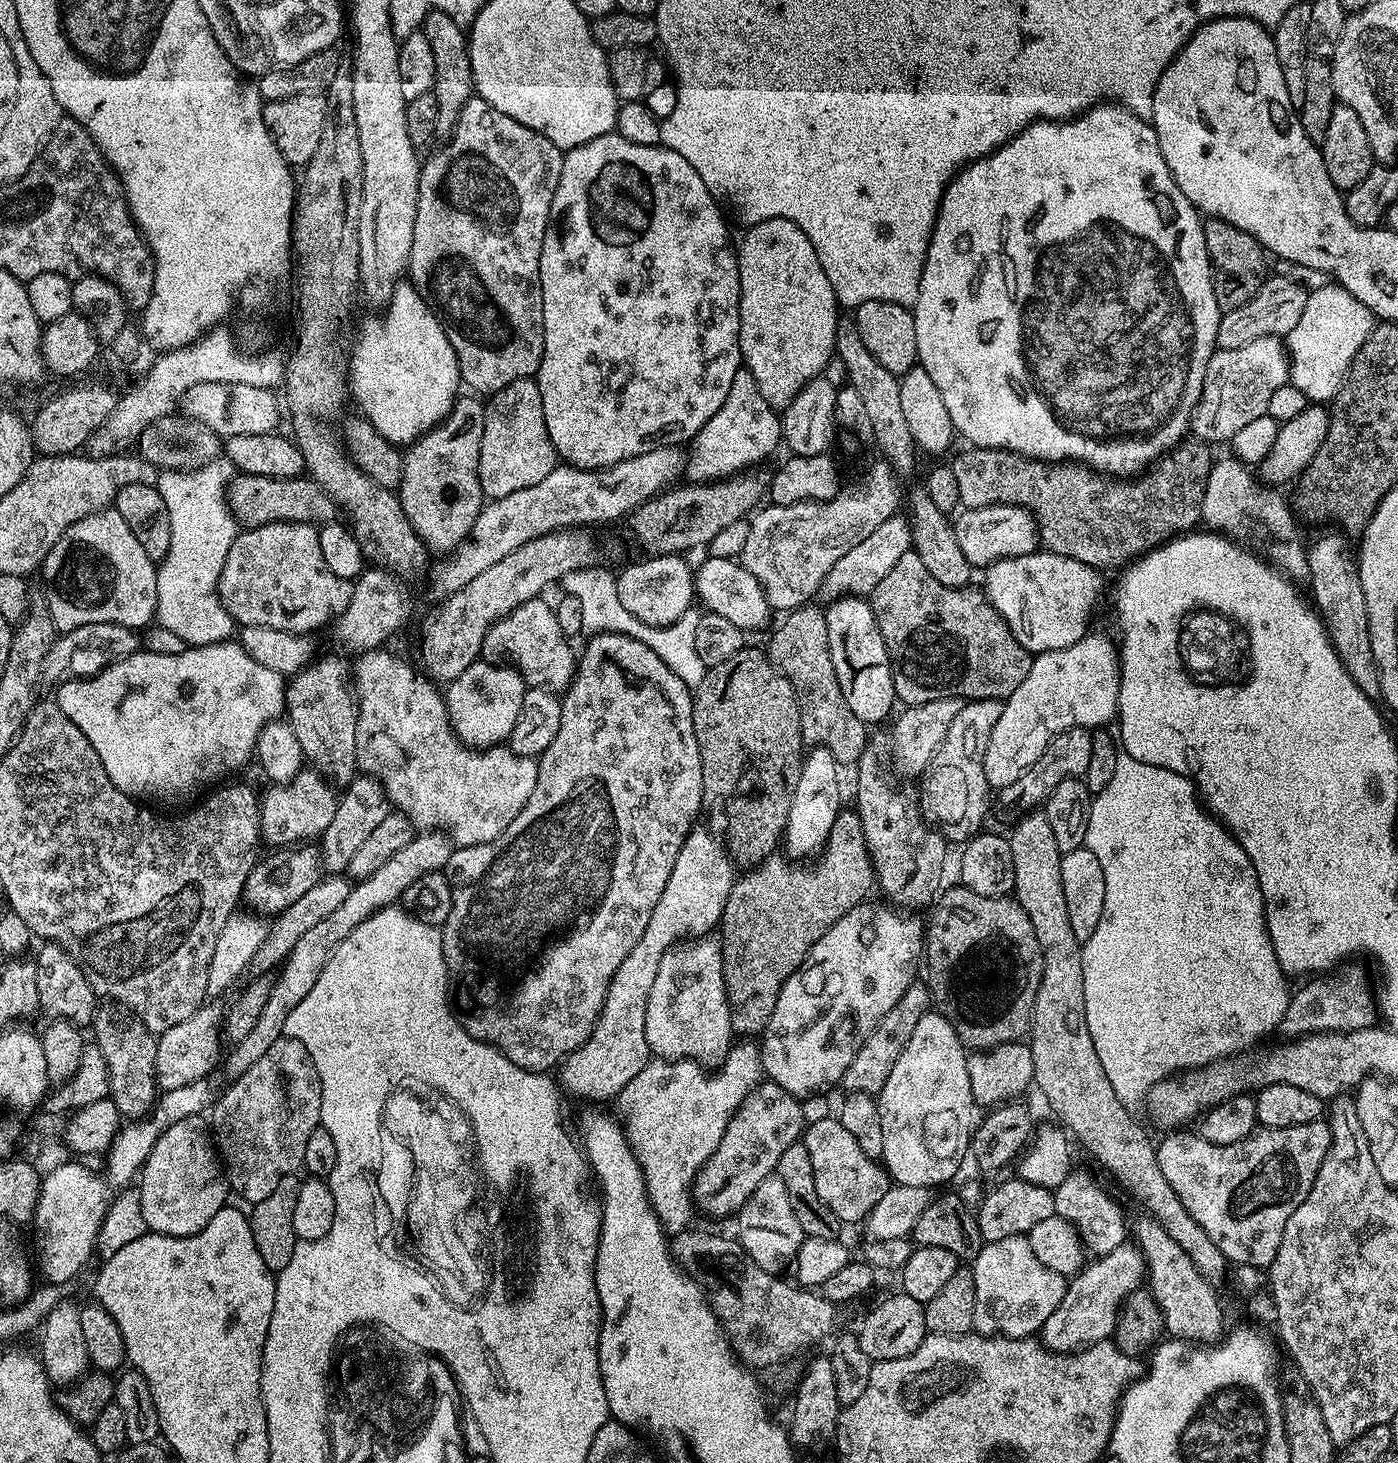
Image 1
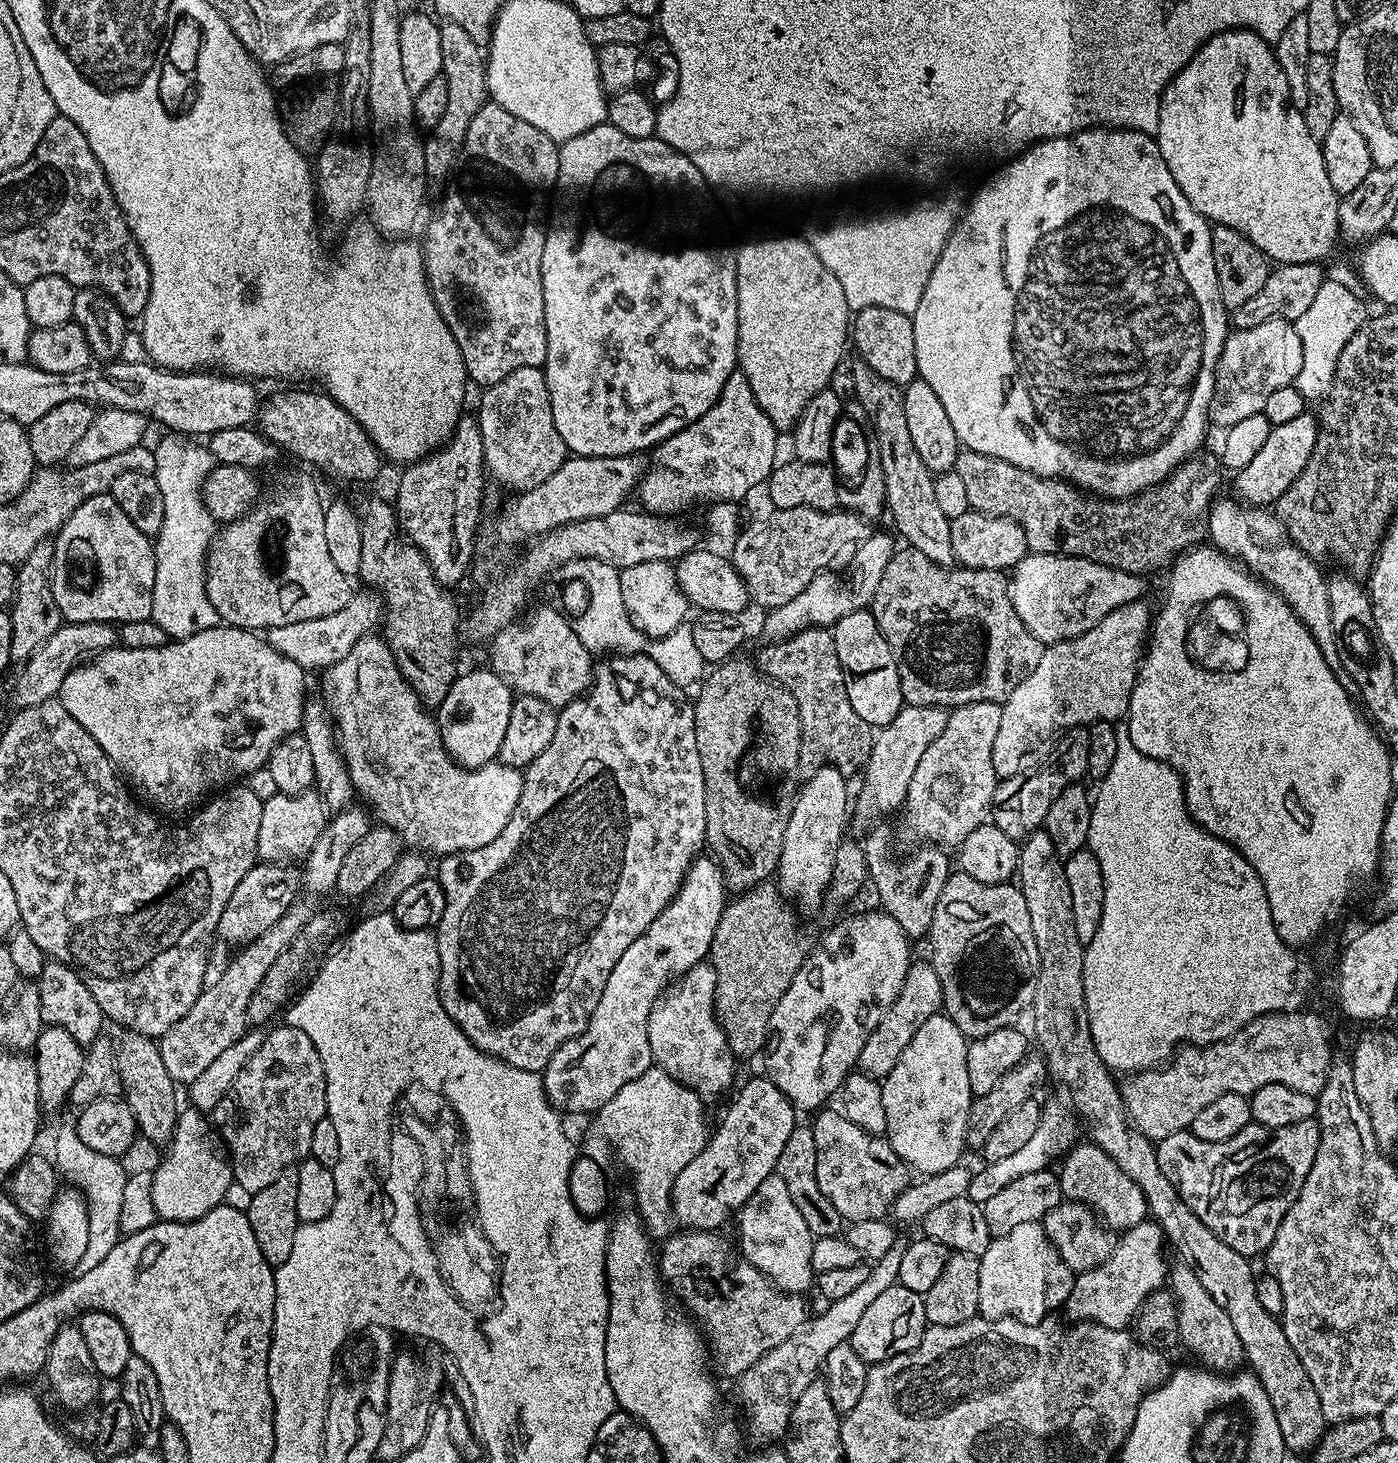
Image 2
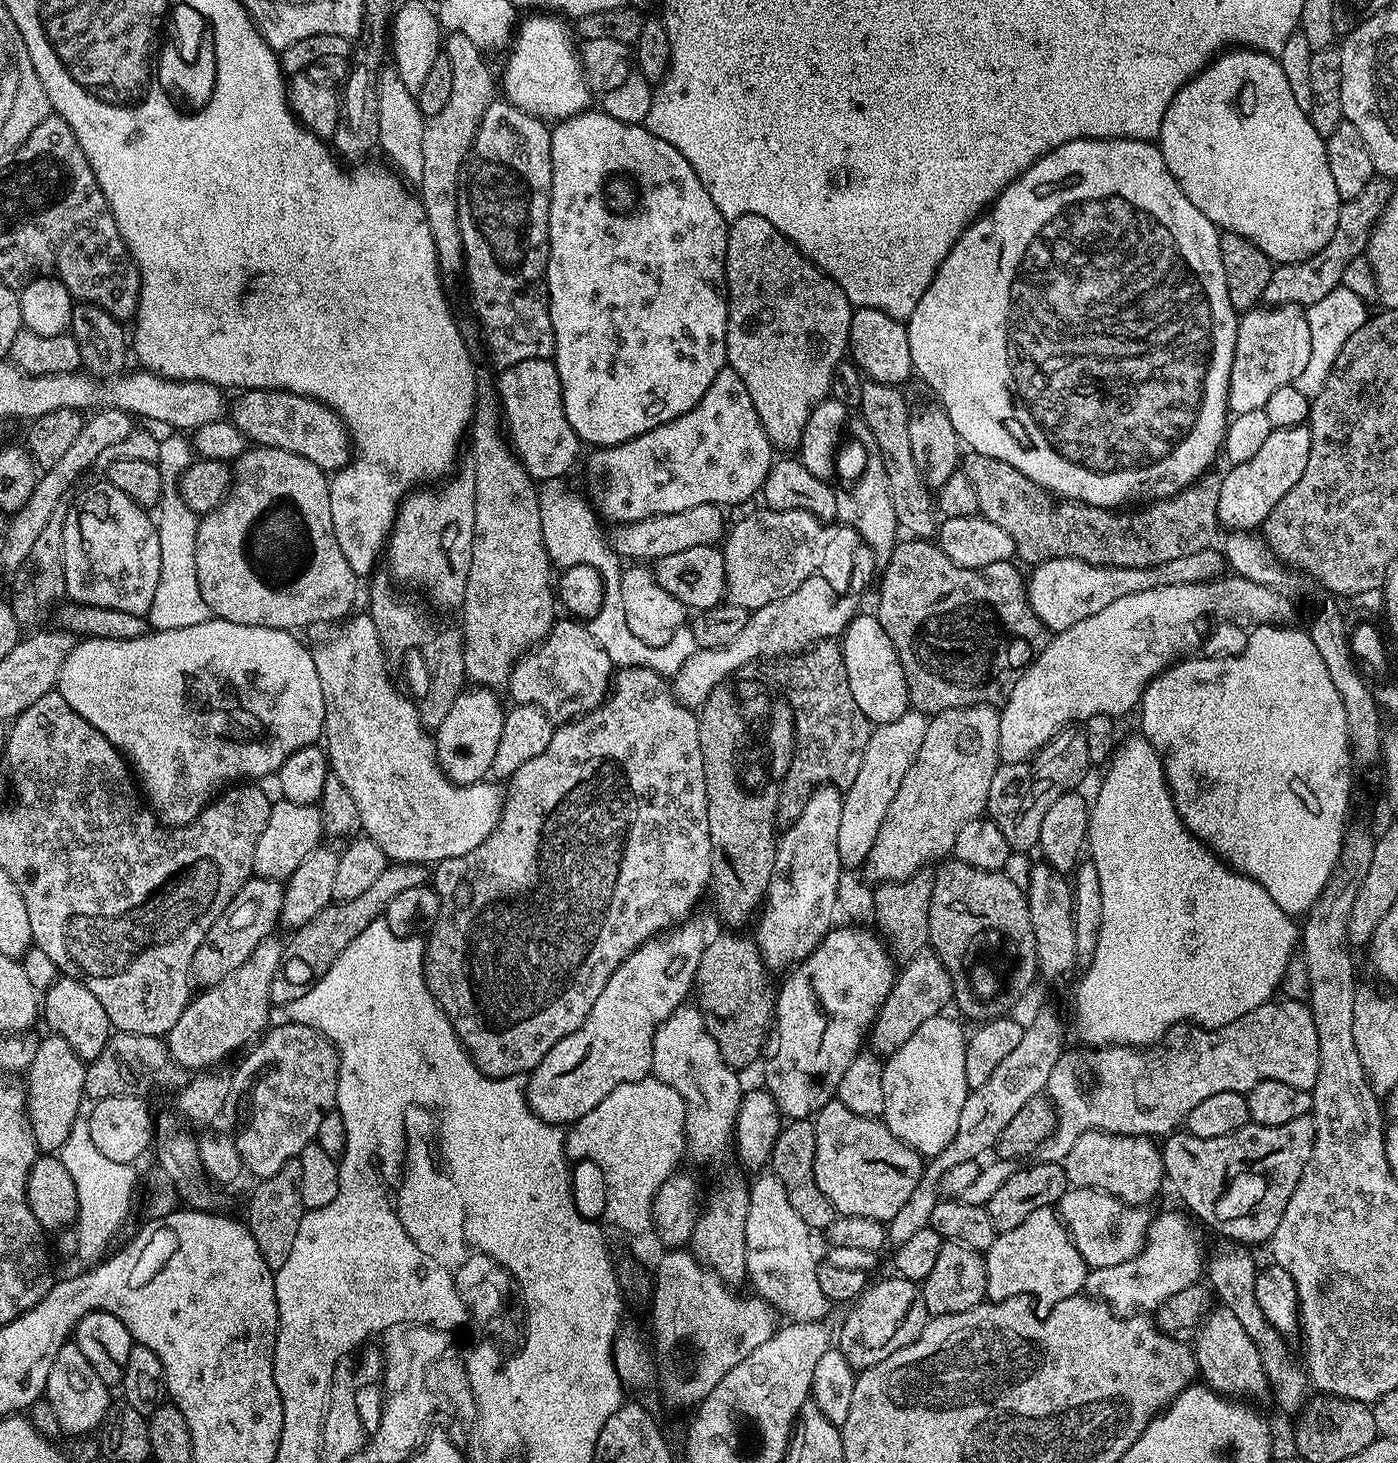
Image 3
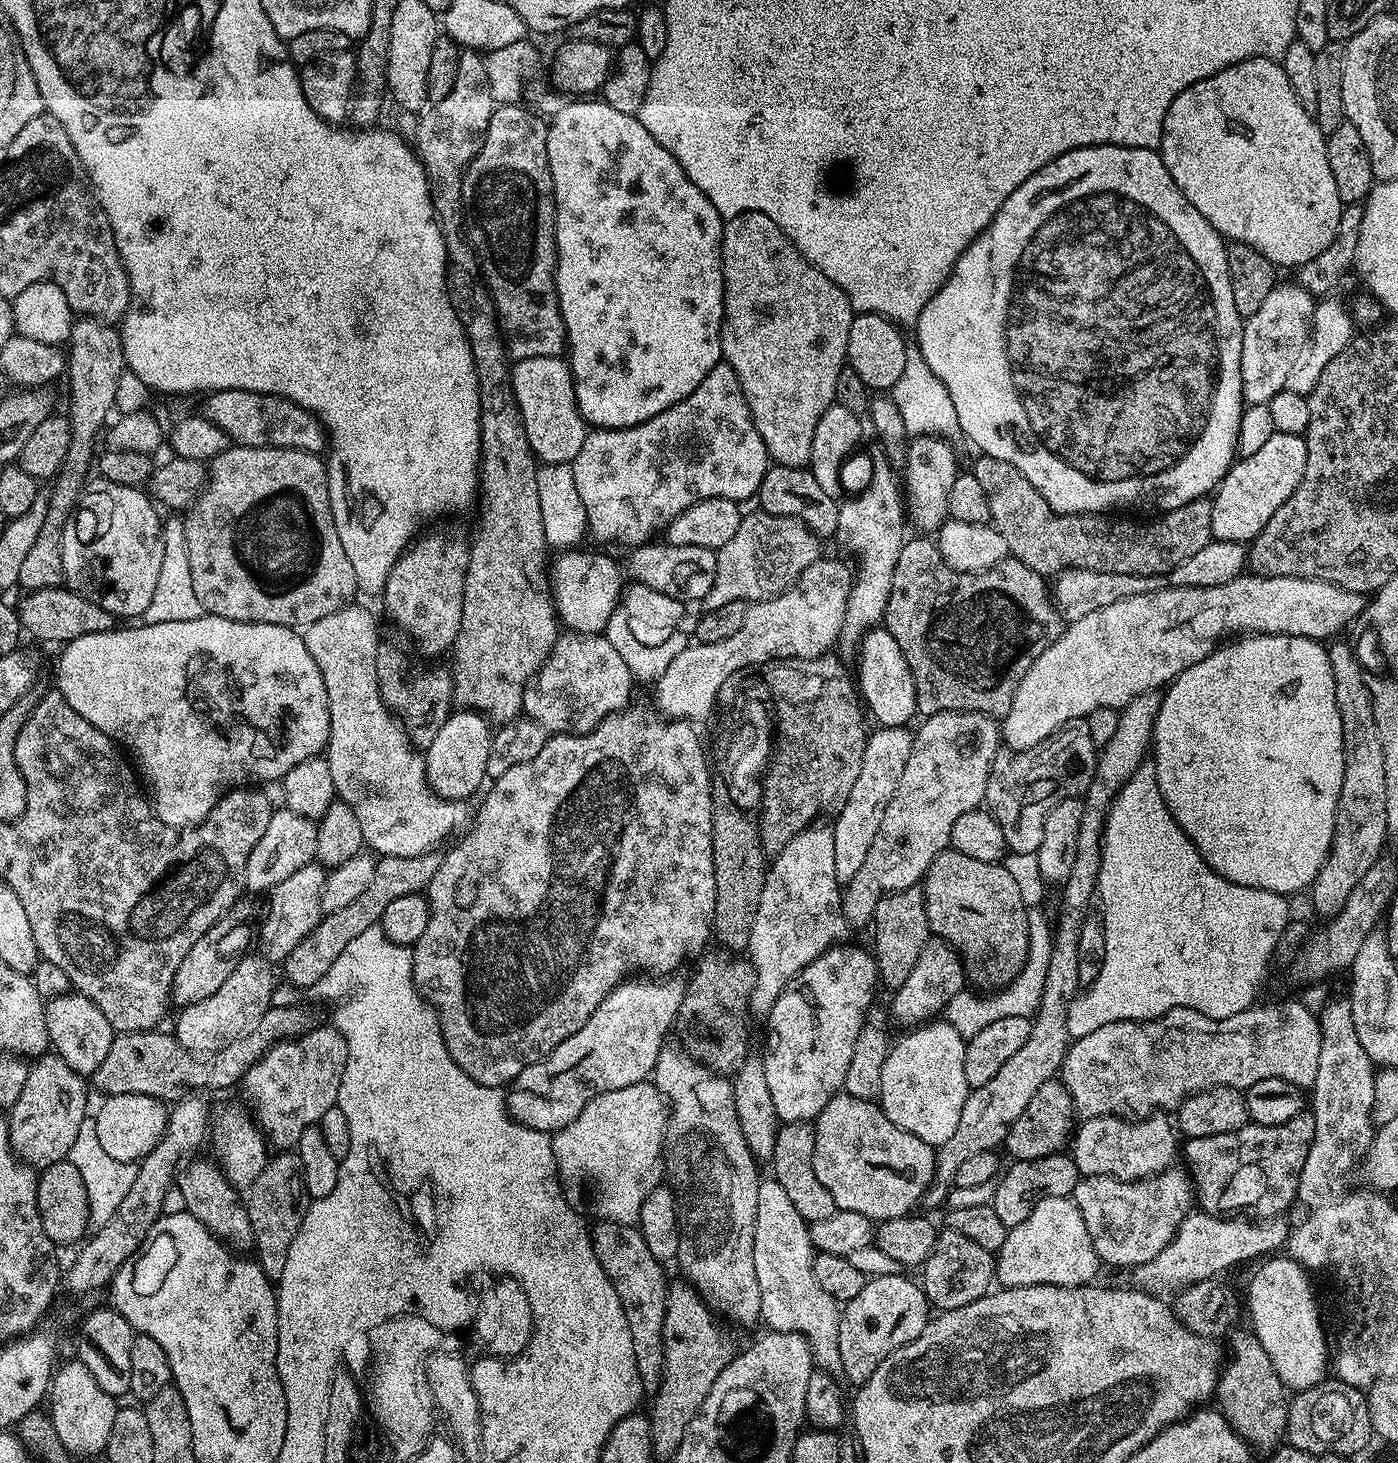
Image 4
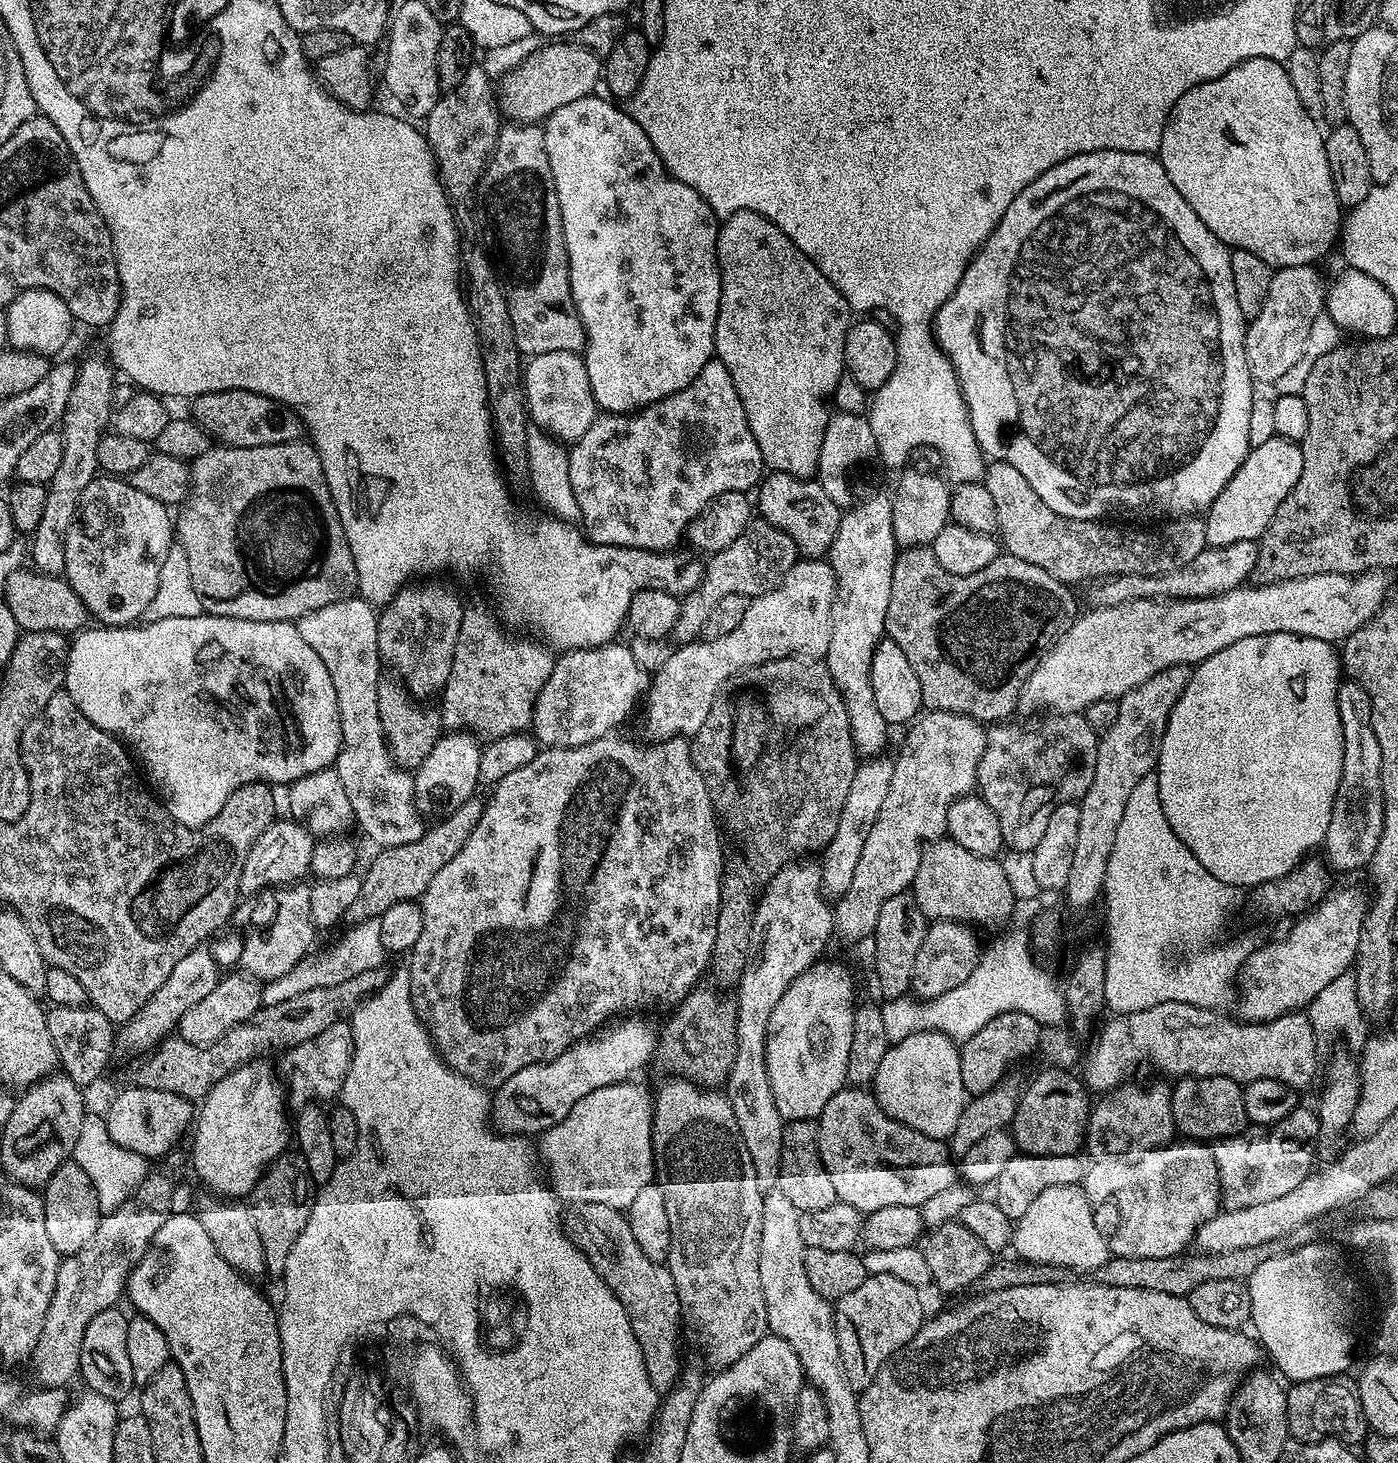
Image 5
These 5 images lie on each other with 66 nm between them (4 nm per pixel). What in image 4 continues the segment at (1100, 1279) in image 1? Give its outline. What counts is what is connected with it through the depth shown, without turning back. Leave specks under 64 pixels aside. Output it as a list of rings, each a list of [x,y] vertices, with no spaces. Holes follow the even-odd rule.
[[[1193,1210],[1178,1226],[1174,1238],[1156,1258],[1131,1269],[1131,1287],[1163,1297],[1164,1292],[1175,1294],[1194,1282],[1202,1282],[1219,1277],[1220,1272],[1247,1260],[1259,1261],[1271,1257],[1285,1247],[1290,1224],[1284,1218],[1264,1218],[1253,1222],[1248,1218],[1225,1218],[1212,1216],[1203,1210]],[[1260,1256],[1260,1257],[1259,1257]]]

